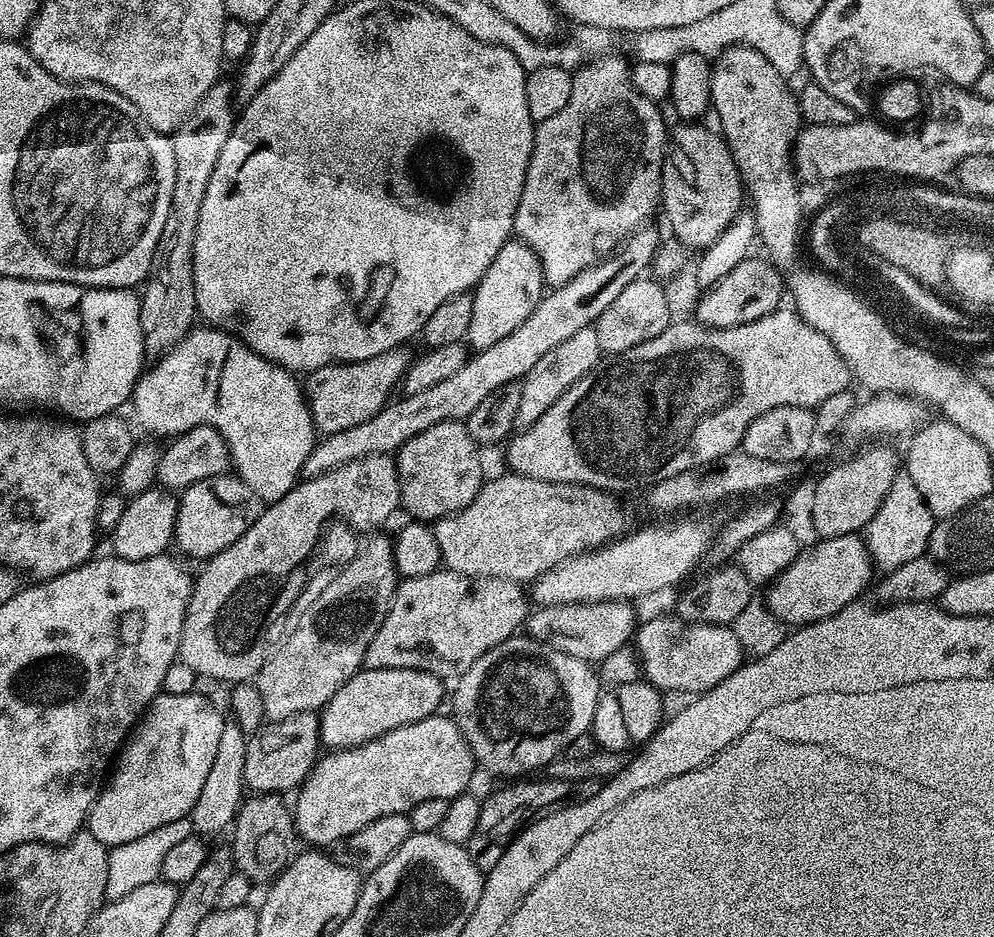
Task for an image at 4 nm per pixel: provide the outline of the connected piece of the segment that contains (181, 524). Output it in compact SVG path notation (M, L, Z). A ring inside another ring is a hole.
M225 474L214 478L202 478L202 482L194 482L194 486L183 489L179 493L176 505L176 530L174 533L175 547L180 547L188 556L193 556L199 562L207 562L210 557L217 556L226 546L234 546L250 526L260 517L262 502L246 482L242 482L235 474Z

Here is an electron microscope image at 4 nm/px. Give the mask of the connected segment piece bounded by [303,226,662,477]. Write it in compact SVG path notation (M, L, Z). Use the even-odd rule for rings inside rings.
M652 226L637 228L611 256L574 274L570 282L553 287L551 291L541 296L530 318L526 318L526 322L522 322L522 326L518 326L514 334L506 334L502 342L494 342L494 346L486 346L469 355L466 366L462 366L458 374L453 374L451 378L437 382L436 385L418 394L401 395L393 399L384 405L382 411L374 414L374 418L366 418L366 422L358 426L350 426L350 430L338 430L338 434L327 434L317 439L315 446L312 447L312 453L304 463L303 475L320 476L323 472L334 470L358 458L387 456L399 450L410 438L422 434L422 430L438 426L438 422L467 421L469 414L481 402L486 402L486 398L490 398L494 390L523 380L527 372L549 350L554 350L554 346L566 342L566 338L574 338L578 330L593 327L618 294L651 269L652 259L656 256L661 243L662 237L652 229Z

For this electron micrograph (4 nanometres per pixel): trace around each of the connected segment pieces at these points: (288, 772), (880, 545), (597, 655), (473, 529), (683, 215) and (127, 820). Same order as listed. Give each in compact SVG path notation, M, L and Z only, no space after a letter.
M299 712L285 720L265 723L260 731L248 736L244 787L256 794L291 793L299 789L306 777L312 773L312 767L316 765L321 752L320 717L316 712Z
M902 470L890 482L890 494L878 506L878 514L866 529L868 553L872 555L873 565L881 573L893 572L902 562L910 562L914 558L925 555L930 542L934 517L926 506L922 494L918 494L918 486L914 486L914 478L906 470Z
M585 600L582 604L546 604L528 613L527 635L532 639L570 654L570 658L601 662L610 654L625 647L638 627L636 612L631 603L623 600Z
M496 476L485 479L474 502L435 525L436 541L443 567L463 576L493 576L503 580L534 582L551 568L564 564L581 552L591 552L620 539L629 531L628 512L611 492L588 488L584 484L559 484L529 476Z
M680 122L677 128L671 129L666 140L664 153L664 173L660 176L660 198L662 201L662 213L668 219L672 232L677 241L683 244L685 249L705 250L712 243L718 241L722 232L734 222L734 218L742 211L742 205L746 200L744 181L740 178L740 167L734 162L732 151L728 149L723 135L719 131L711 132L703 128L700 122Z
M196 692L161 694L148 703L143 716L124 741L118 759L100 789L100 797L88 812L86 831L94 834L98 842L114 849L122 842L134 842L134 838L142 838L142 834L158 830L158 826L166 826L166 822L174 822L183 816L191 817L194 802L198 802L198 794L202 794L202 786L210 775L222 726L226 723L225 717L220 717L219 710L200 695Z

